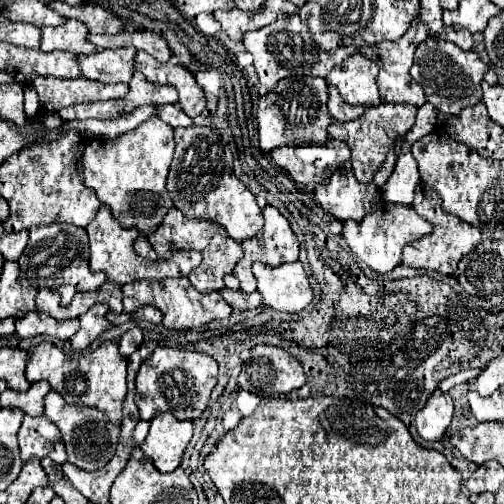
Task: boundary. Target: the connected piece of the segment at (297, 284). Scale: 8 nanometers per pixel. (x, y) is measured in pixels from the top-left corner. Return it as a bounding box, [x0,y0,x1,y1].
[253,261,313,313]

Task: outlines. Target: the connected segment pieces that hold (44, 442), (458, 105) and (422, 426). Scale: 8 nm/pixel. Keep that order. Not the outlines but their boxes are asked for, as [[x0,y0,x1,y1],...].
[[17,415,67,465],[411,39,489,115],[415,391,453,441]]

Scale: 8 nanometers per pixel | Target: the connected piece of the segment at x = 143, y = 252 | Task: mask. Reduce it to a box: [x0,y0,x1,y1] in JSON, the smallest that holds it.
[133,237,161,259]

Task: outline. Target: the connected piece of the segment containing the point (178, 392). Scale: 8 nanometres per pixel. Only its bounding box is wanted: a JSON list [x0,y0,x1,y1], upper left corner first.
[135,347,217,421]

